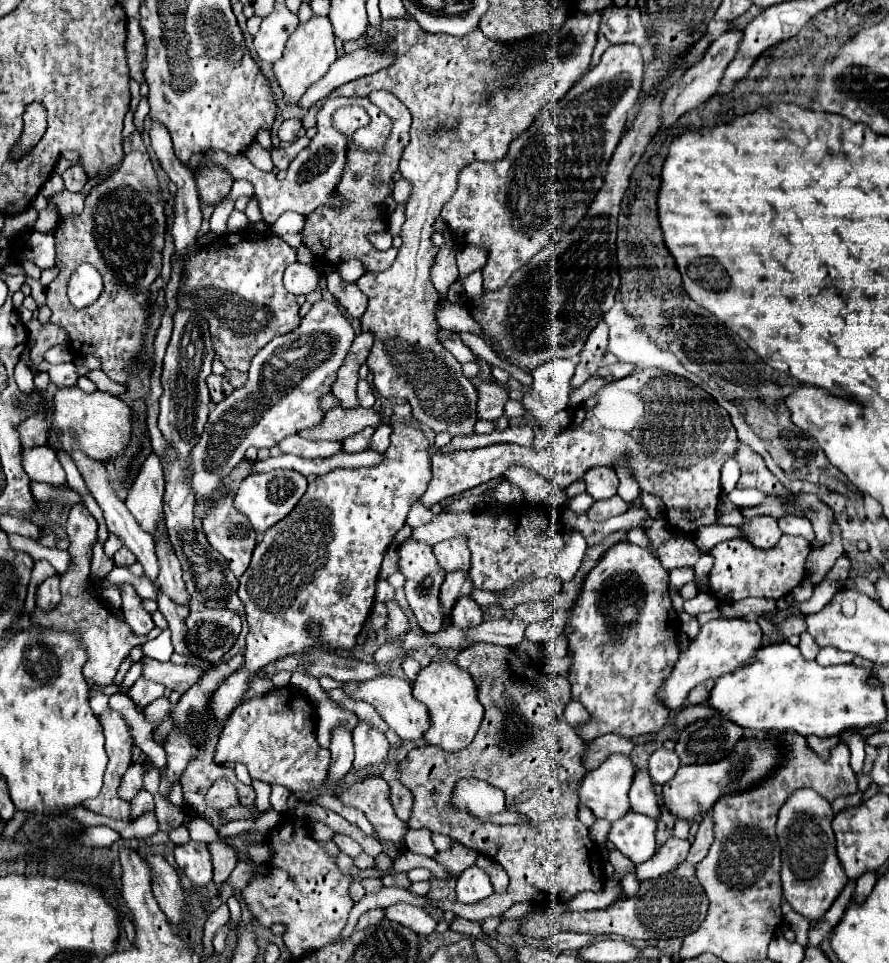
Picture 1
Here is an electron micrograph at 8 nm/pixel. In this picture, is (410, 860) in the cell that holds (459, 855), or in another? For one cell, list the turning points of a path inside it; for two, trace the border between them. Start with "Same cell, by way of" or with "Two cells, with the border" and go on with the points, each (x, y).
Two cells, with the border (433, 858), (438, 864), (440, 864), (440, 866), (443, 866), (443, 869), (445, 869), (445, 871), (447, 872), (447, 878)

